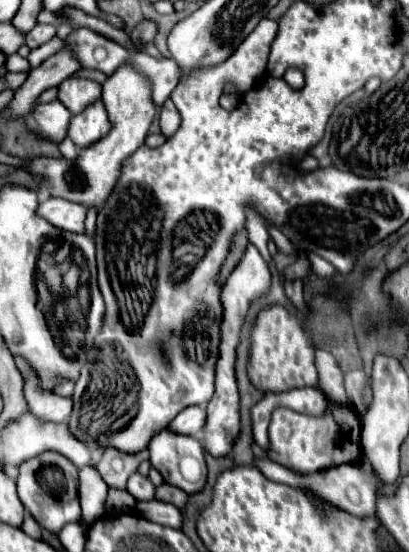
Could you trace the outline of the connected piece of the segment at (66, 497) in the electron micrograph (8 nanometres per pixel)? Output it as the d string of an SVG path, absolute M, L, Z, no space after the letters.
M45 451L33 459L23 461L19 465L17 493L19 493L19 487L21 487L19 499L23 501L25 509L37 519L37 523L41 523L43 529L59 533L63 525L81 519L77 467L69 459L65 459L61 453Z

